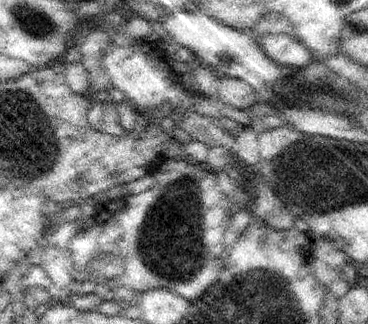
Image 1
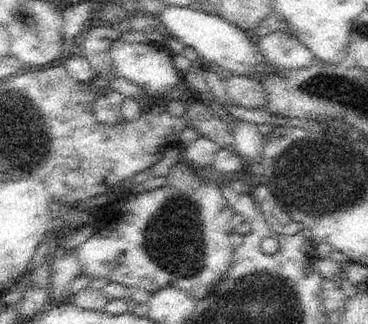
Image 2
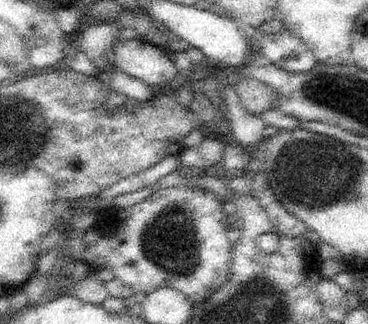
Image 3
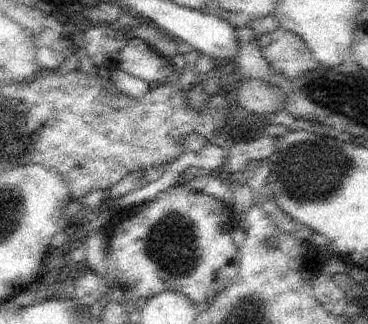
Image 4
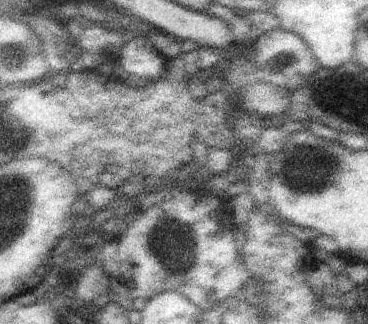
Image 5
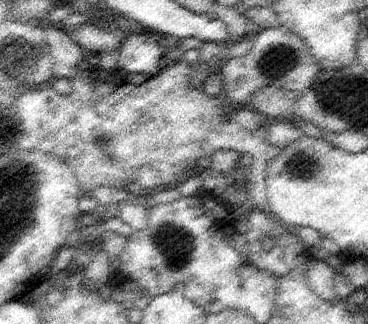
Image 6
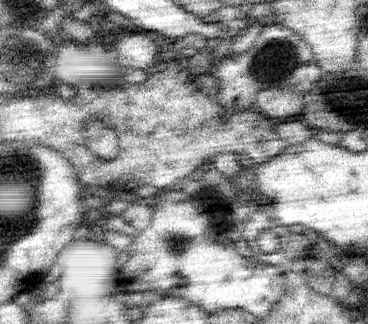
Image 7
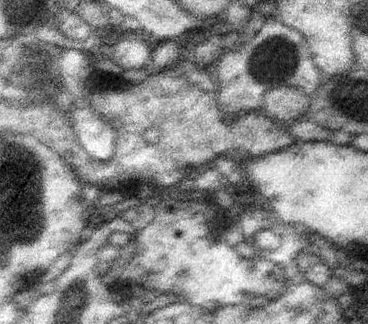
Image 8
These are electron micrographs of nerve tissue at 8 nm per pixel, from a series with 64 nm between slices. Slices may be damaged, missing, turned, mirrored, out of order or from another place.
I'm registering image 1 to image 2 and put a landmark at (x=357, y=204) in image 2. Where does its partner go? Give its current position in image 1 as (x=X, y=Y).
(x=357, y=197)

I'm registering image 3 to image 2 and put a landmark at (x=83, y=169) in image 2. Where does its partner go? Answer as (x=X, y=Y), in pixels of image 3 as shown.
(x=82, y=171)

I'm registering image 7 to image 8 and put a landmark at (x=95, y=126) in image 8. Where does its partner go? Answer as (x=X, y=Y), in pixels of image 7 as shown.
(x=98, y=126)

